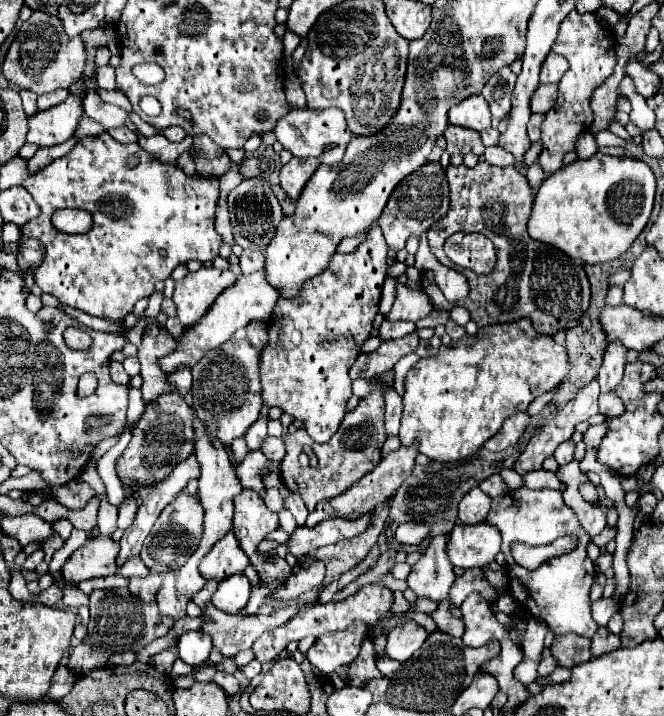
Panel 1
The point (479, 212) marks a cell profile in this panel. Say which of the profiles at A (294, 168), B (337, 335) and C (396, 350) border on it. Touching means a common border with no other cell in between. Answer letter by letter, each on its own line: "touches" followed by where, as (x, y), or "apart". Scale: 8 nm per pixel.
A: apart
B: apart
C: apart

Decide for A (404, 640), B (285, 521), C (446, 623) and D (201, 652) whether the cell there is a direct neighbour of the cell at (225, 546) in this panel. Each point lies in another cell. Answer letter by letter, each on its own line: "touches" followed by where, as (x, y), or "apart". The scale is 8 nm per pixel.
A: apart
B: apart
C: apart
D: apart

